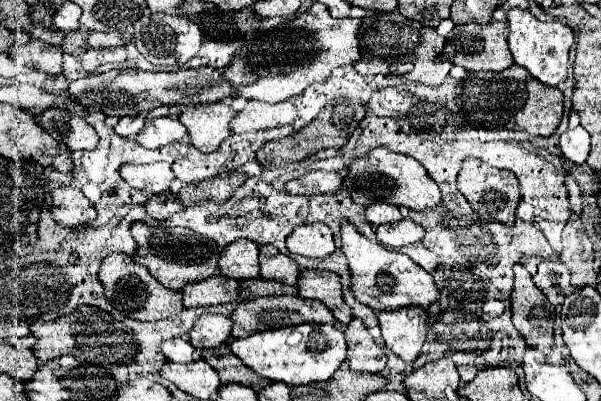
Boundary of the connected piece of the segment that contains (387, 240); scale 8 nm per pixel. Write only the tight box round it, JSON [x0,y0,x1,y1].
[374,218,424,248]

